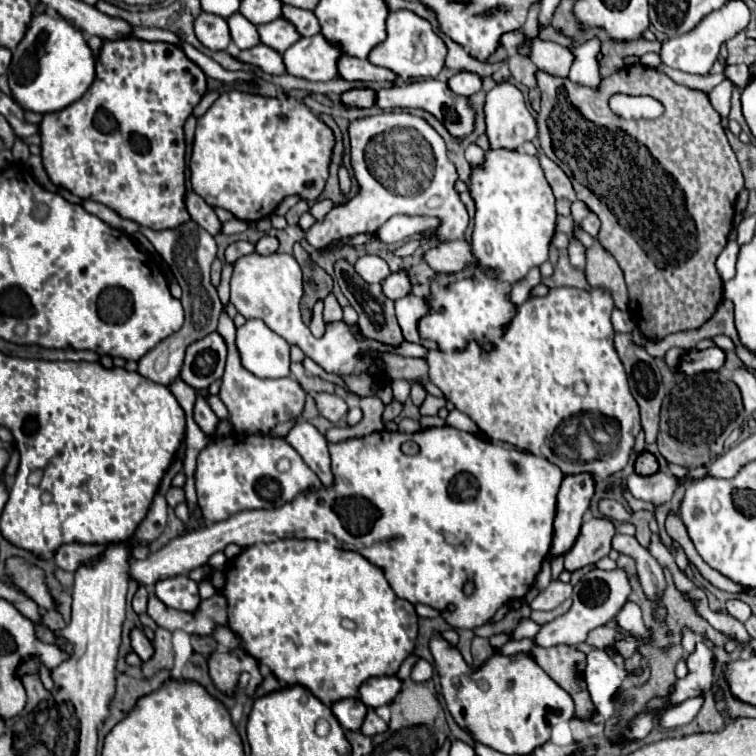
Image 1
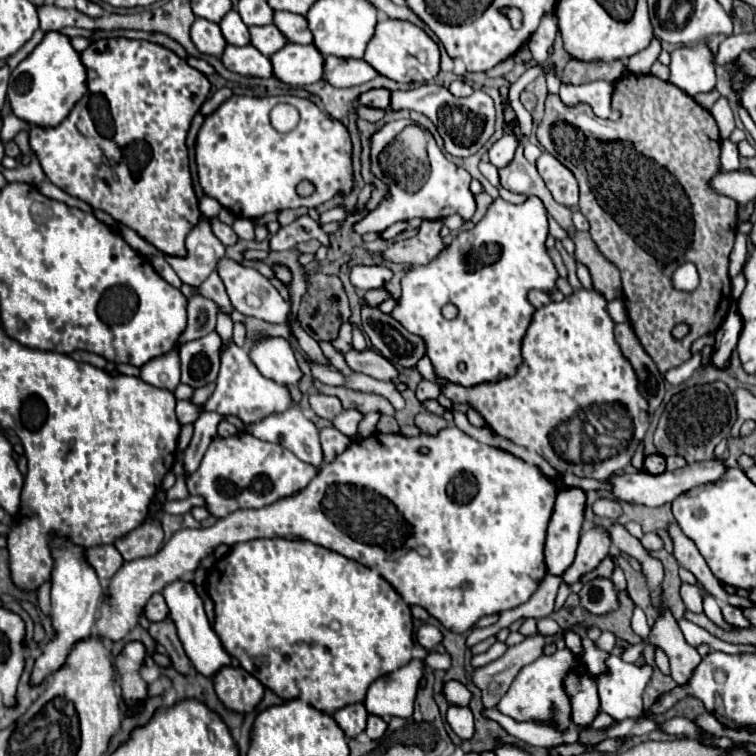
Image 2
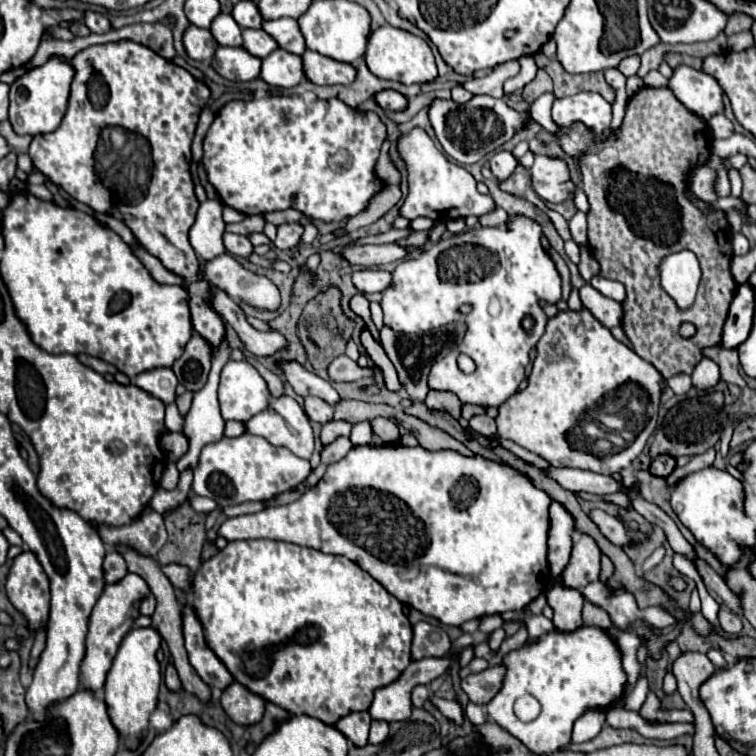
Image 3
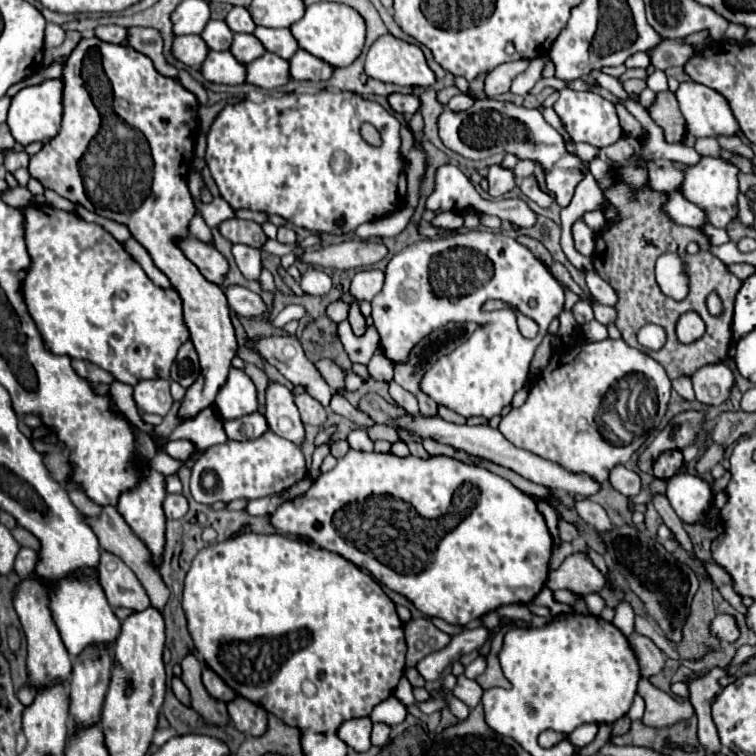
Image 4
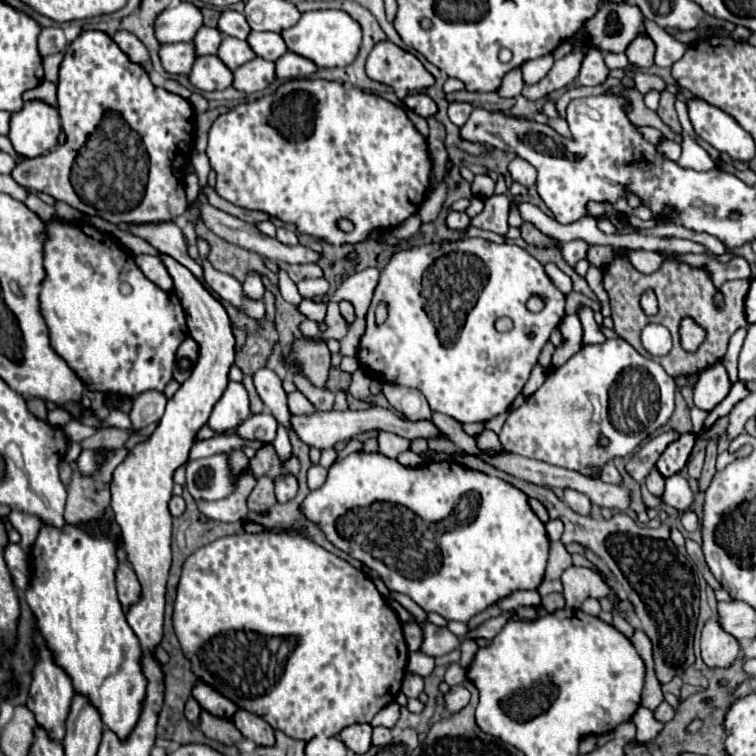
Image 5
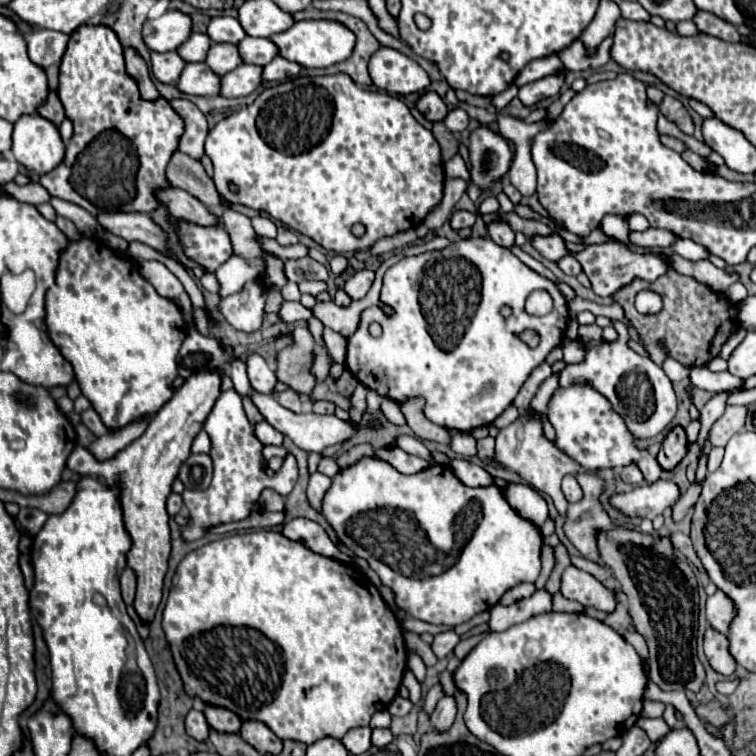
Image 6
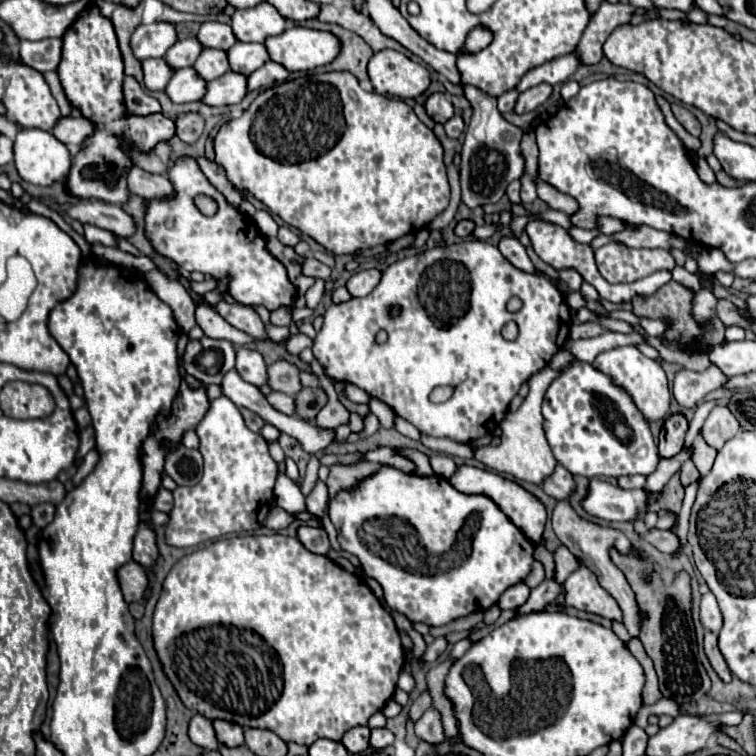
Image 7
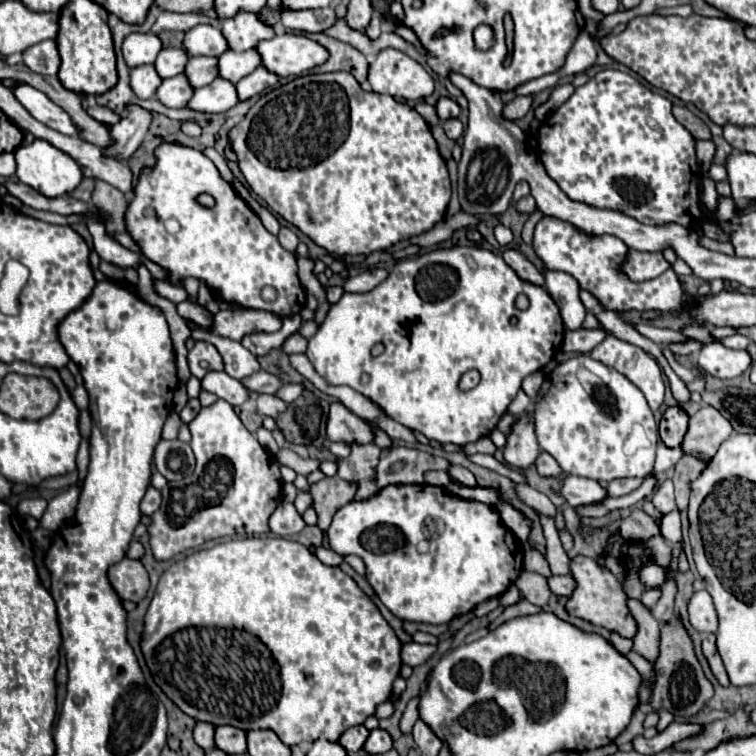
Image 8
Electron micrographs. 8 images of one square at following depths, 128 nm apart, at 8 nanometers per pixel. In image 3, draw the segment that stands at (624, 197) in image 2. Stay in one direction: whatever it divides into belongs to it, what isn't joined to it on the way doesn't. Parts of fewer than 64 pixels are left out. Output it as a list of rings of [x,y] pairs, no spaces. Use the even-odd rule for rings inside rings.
[[[642,88],[636,96],[630,98],[626,106],[624,124],[618,134],[608,136],[600,142],[590,142],[590,134],[582,126],[562,128],[560,144],[568,156],[582,154],[582,188],[590,202],[588,212],[588,244],[590,252],[600,264],[600,276],[608,280],[618,280],[626,286],[626,300],[622,302],[622,328],[626,338],[632,344],[632,350],[646,358],[664,378],[676,374],[692,374],[694,366],[704,358],[704,348],[720,346],[722,326],[728,316],[728,306],[736,292],[736,282],[730,274],[732,244],[730,244],[730,226],[724,212],[706,214],[690,204],[686,198],[686,176],[692,168],[706,164],[710,158],[710,130],[706,122],[690,114],[674,96],[670,88]],[[692,250],[702,268],[702,280],[698,286],[696,302],[692,308],[680,312],[674,300],[662,290],[658,266],[660,260],[672,252]],[[682,322],[692,322],[696,334],[692,338],[682,338],[678,328]]]

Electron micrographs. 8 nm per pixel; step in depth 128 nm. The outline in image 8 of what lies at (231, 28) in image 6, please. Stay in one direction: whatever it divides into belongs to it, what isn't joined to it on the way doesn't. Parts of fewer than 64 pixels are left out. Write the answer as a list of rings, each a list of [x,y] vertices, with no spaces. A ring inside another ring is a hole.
[[[200,24],[184,34],[182,48],[188,56],[220,56],[228,50],[228,42],[222,32],[210,24]]]

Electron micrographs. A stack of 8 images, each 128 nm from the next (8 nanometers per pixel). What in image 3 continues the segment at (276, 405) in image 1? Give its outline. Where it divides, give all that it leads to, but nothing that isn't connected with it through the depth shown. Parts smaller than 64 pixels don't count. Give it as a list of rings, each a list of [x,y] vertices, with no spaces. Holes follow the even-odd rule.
[[[228,360],[220,374],[218,402],[224,420],[250,420],[270,402],[268,386],[246,360]],[[170,404],[166,406],[166,412],[164,412],[164,426],[170,430],[170,432],[178,432],[182,430],[182,416],[178,414],[178,408],[176,404]]]

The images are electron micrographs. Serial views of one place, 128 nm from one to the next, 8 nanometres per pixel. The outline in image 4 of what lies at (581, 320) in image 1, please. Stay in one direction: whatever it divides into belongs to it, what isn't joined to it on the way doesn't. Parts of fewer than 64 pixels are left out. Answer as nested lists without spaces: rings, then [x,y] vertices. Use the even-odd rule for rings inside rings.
[[[606,338],[602,342],[582,342],[572,352],[554,352],[550,364],[542,370],[534,386],[530,388],[528,400],[520,408],[512,408],[500,422],[498,430],[504,434],[508,442],[516,448],[528,450],[544,460],[550,460],[572,474],[586,474],[596,482],[606,482],[610,470],[616,464],[624,464],[630,456],[642,446],[646,434],[636,438],[632,444],[616,446],[606,440],[596,426],[596,412],[604,394],[628,374],[640,374],[646,378],[656,390],[658,404],[666,404],[670,400],[672,382],[664,368],[652,360],[648,354],[626,346],[626,342]],[[586,424],[586,428],[584,428]]]

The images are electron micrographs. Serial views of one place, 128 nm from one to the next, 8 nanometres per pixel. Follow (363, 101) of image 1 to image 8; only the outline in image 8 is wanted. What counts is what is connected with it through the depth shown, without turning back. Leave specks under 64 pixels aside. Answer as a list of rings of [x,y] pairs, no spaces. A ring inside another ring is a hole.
[[[440,98],[436,104],[438,116],[440,120],[448,120],[448,118],[458,118],[460,116],[460,106],[452,100],[452,98]]]

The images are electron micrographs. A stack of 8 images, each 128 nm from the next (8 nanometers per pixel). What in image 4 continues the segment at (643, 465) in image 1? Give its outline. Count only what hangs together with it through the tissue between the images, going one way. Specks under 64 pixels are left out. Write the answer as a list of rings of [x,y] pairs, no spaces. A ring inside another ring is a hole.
[[[668,450],[666,454],[662,454],[658,458],[658,462],[654,462],[654,476],[660,480],[668,480],[672,478],[684,464],[682,452],[680,450]]]

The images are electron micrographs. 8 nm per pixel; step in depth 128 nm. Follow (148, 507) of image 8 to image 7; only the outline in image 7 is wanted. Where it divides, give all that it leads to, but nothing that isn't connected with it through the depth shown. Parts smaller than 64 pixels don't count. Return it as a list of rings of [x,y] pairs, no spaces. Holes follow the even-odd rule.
[[[158,488],[158,492],[152,498],[152,508],[160,512],[170,512],[172,506],[172,492],[166,488]]]

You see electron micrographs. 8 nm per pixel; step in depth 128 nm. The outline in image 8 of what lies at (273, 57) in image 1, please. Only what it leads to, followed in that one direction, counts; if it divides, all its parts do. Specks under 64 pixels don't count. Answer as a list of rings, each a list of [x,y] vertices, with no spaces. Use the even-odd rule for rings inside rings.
[[[178,74],[178,78],[166,78],[162,80],[160,88],[156,90],[156,98],[168,106],[168,108],[184,108],[186,102],[190,100],[190,84],[186,82],[184,74]]]

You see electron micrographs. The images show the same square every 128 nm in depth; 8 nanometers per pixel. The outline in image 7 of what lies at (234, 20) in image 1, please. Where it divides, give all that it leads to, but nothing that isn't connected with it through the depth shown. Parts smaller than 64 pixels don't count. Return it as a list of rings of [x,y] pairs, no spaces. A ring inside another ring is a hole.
[[[186,38],[176,42],[172,48],[168,48],[168,52],[164,54],[164,60],[172,70],[180,70],[180,68],[192,66],[194,58],[198,58],[200,52],[202,52],[202,46],[198,46],[198,40]]]

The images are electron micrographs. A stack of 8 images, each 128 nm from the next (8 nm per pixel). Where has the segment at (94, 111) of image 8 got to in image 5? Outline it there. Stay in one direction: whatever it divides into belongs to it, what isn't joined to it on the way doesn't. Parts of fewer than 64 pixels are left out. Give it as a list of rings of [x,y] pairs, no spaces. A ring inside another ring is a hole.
[[[44,80],[34,90],[28,90],[24,94],[24,100],[42,100],[48,106],[56,106],[56,86],[52,82]]]

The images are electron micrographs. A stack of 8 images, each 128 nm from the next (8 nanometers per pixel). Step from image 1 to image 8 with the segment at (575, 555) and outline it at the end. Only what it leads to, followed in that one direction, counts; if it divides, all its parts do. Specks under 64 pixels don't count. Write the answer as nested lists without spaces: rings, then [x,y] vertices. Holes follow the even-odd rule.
[[[576,556],[574,560],[570,560],[570,568],[572,568],[572,574],[578,582],[574,594],[568,598],[566,602],[566,612],[570,616],[576,616],[576,618],[582,618],[590,624],[596,624],[596,626],[602,626],[610,632],[616,632],[620,634],[622,638],[634,638],[636,632],[638,632],[638,624],[636,620],[632,618],[626,602],[628,602],[628,596],[620,584],[620,580],[606,568],[606,566],[600,566],[596,558],[584,558],[584,556]]]

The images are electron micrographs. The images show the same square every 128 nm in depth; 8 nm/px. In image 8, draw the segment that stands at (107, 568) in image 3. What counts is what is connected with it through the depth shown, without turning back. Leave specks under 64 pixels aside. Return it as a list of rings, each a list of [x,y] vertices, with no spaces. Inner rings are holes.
[[[122,558],[120,562],[112,564],[108,568],[108,580],[120,600],[130,600],[130,602],[140,602],[150,586],[148,572],[144,570],[140,560],[130,560]]]

